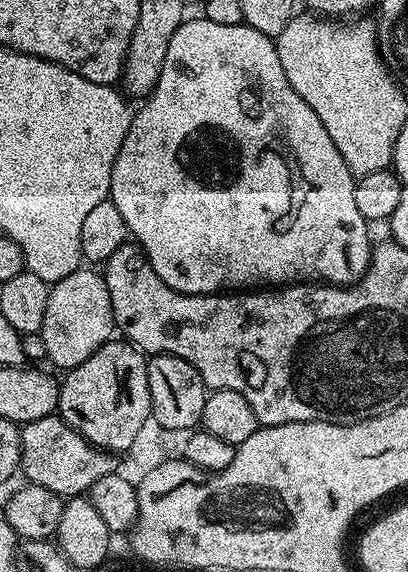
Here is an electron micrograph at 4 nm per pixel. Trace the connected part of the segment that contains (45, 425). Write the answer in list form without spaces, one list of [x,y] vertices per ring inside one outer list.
[[[53,414],[46,418],[38,418],[20,428],[19,471],[22,476],[24,472],[23,479],[29,484],[42,486],[46,490],[58,494],[61,498],[91,493],[94,482],[98,482],[98,478],[106,478],[115,473],[117,461],[117,457],[113,453],[95,448],[91,442],[74,431],[65,420],[61,420],[59,415]]]

